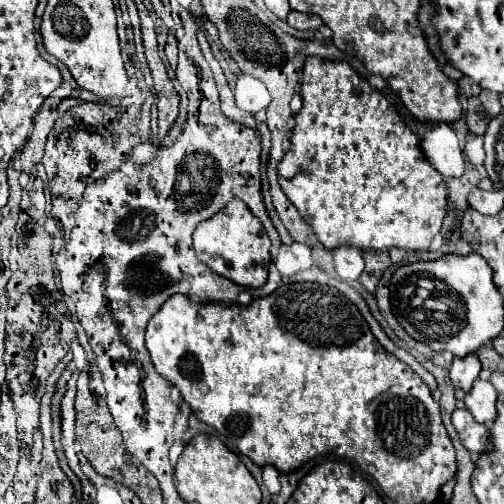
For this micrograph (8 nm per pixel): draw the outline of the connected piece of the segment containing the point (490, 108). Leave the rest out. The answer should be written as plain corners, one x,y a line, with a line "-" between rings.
482,91
478,97
468,99
468,109
466,109
466,125
468,131
474,135
484,135
488,123
498,117
502,111
498,93
494,91

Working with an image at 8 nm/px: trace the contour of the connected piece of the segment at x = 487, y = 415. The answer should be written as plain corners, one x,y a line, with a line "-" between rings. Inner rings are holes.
478,379
474,387
466,393
464,403
478,423
490,425
496,419
496,399
498,399
498,393
492,387
492,383

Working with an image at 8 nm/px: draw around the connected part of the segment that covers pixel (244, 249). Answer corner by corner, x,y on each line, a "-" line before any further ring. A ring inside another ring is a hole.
242,201
228,203
220,213
200,223
194,231
194,249
202,263
206,263
214,273
242,285
248,289
262,287
268,279
270,265
270,239
262,223
248,211

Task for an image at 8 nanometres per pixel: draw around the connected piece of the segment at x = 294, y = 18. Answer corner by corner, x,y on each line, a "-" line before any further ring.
290,11
286,23
294,29
306,31
306,29
318,29
322,25
322,19
318,15
308,15
308,13
300,13
300,11

